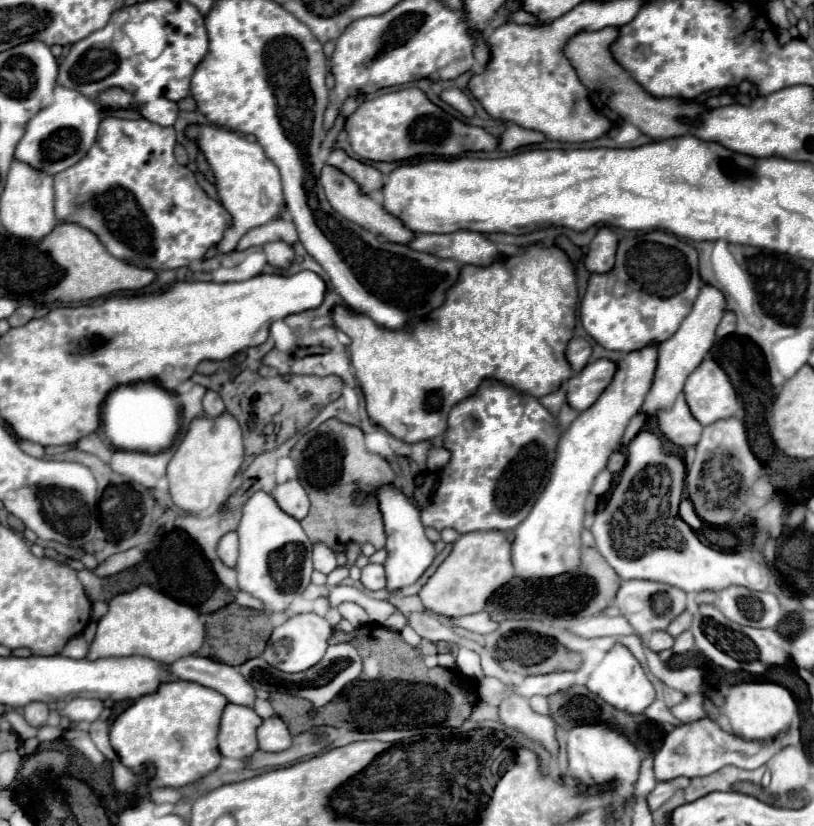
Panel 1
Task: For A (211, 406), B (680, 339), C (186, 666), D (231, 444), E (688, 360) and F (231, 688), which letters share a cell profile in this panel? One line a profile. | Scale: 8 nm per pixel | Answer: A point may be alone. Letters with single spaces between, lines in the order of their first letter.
A
B E
C F
D

